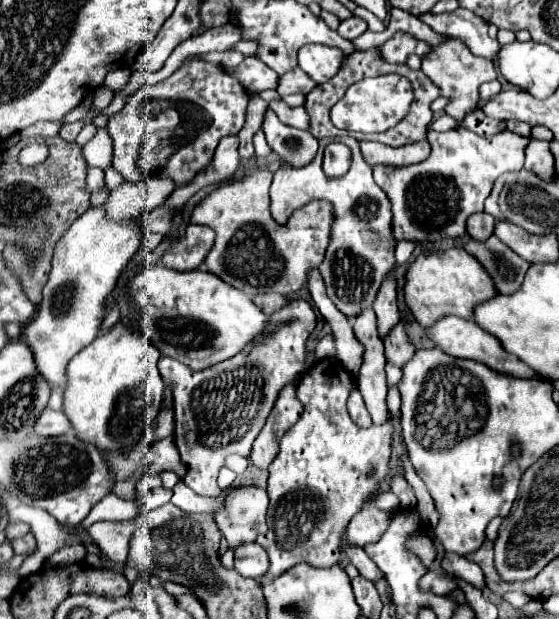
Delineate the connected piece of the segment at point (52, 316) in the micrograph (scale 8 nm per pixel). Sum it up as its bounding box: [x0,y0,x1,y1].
[23,208,143,390]

